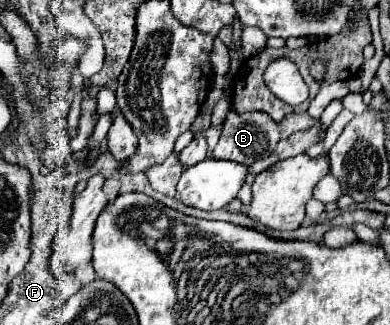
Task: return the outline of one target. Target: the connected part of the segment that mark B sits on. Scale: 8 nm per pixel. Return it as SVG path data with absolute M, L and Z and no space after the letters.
M231 109L229 115L227 115L227 121L223 125L221 139L219 139L217 147L213 149L213 159L225 159L225 161L251 165L257 159L269 157L275 151L275 147L277 147L277 143L281 139L287 139L295 131L305 131L305 129L309 129L315 123L317 121L313 117L309 117L309 113L291 113L289 117L285 117L285 121L281 125L277 125L275 121L269 121L269 117L265 117L265 113L235 115L233 109Z

